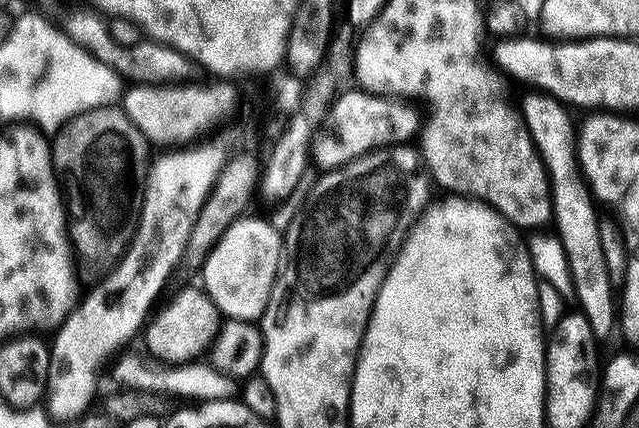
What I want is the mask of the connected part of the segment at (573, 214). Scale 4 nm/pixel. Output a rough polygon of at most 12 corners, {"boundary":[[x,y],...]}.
{"boundary":[[555,95],[522,99],[547,172],[577,310],[615,330],[600,216],[578,162],[576,123]]}

